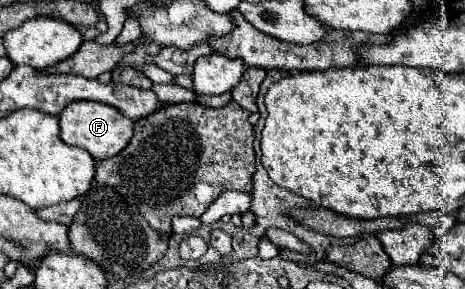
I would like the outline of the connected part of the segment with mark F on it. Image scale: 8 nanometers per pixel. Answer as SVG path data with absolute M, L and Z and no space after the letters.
M90 100L72 102L66 106L66 110L62 110L58 120L60 120L60 138L70 146L90 152L94 160L112 158L114 154L122 152L128 146L130 138L134 136L134 120L122 116L118 108L100 102L90 102Z

